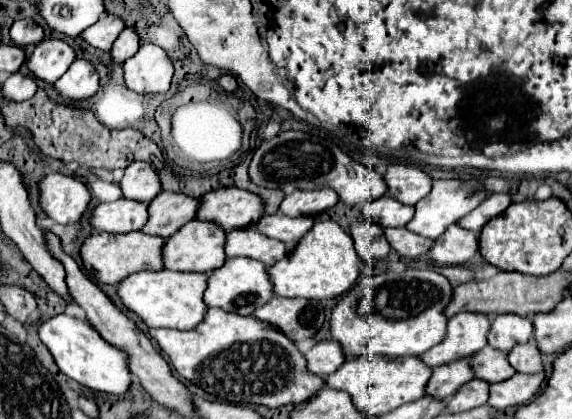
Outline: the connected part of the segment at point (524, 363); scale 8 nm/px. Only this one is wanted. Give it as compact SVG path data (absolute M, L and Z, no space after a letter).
M526 342L524 346L514 346L508 354L508 362L524 374L534 374L540 372L542 366L542 354L534 342Z

